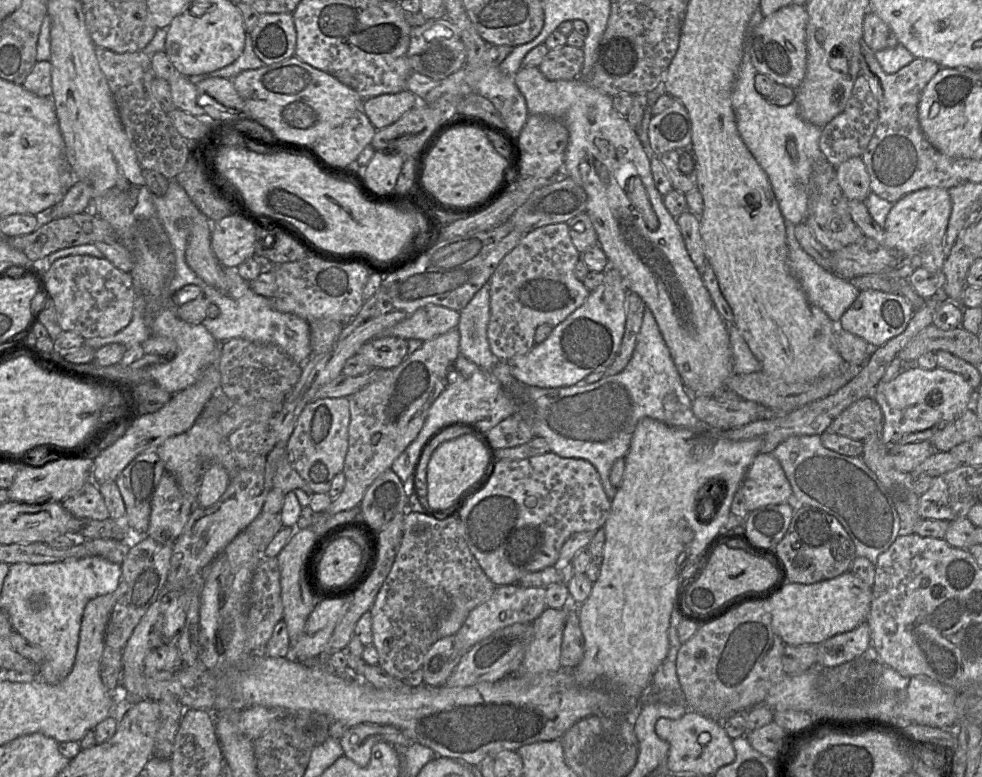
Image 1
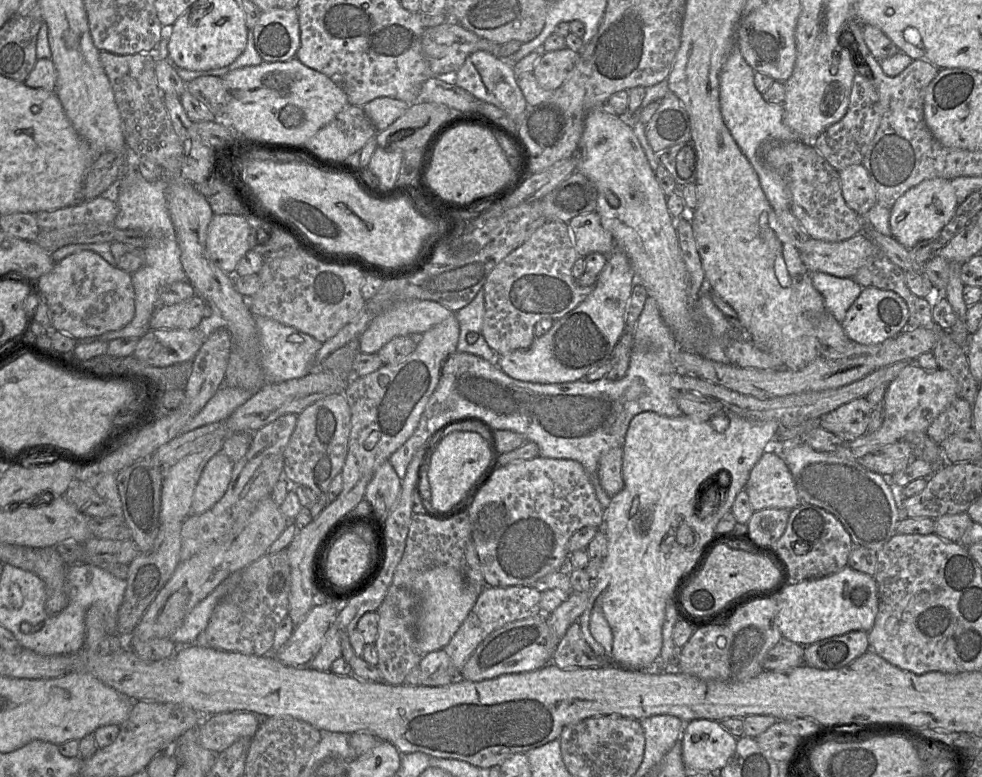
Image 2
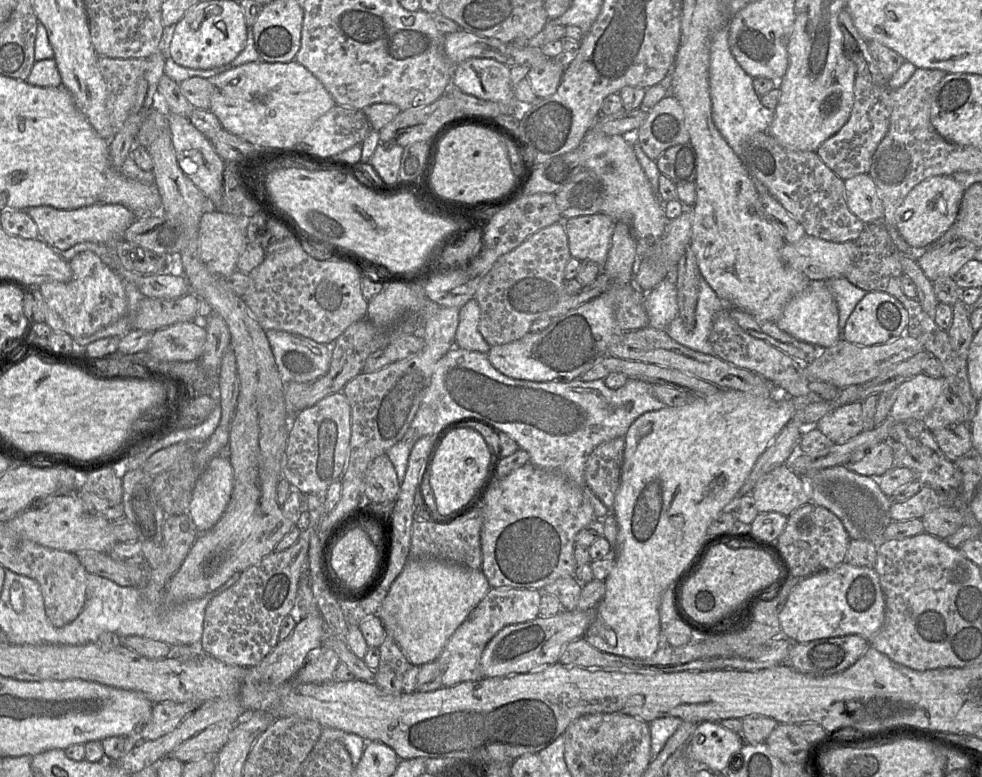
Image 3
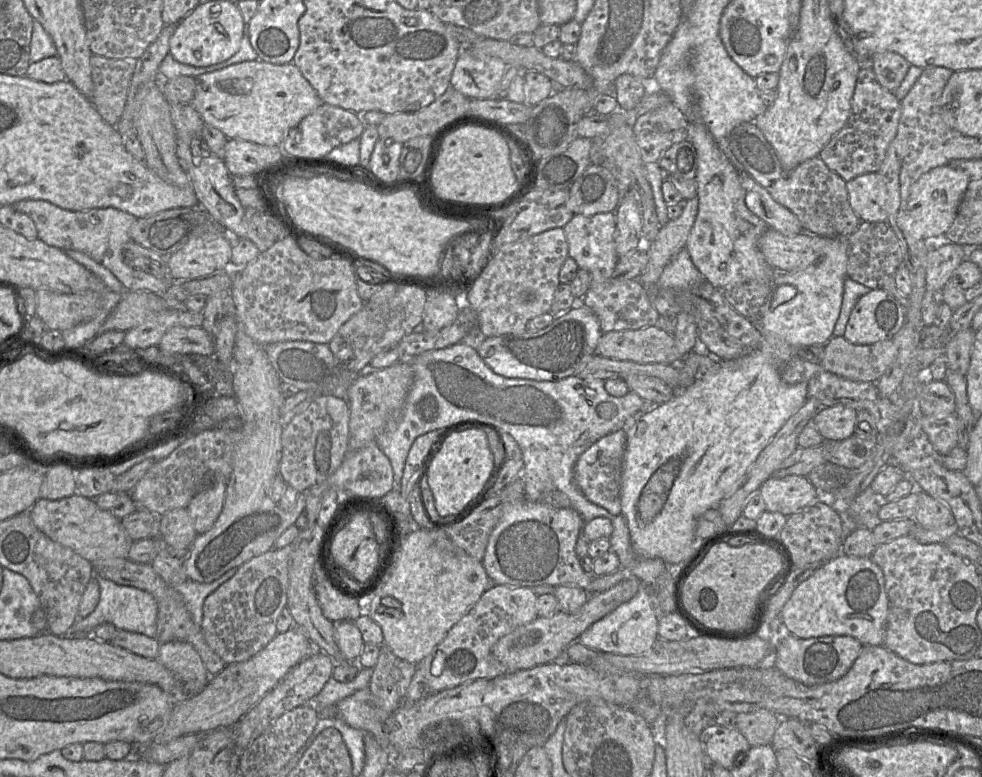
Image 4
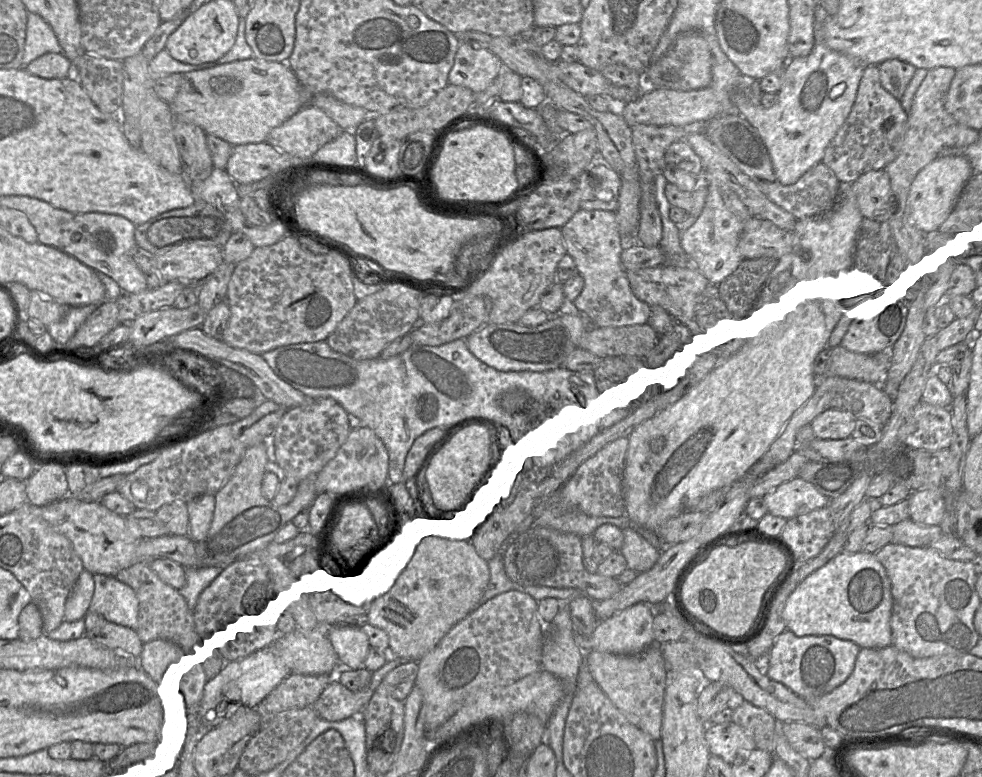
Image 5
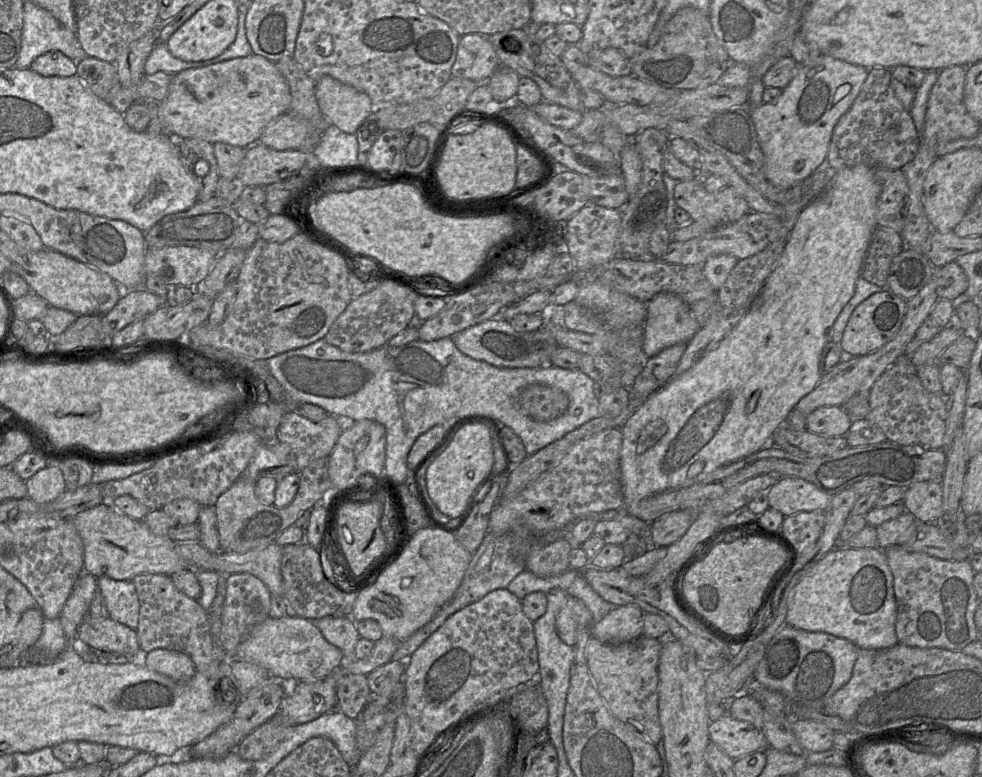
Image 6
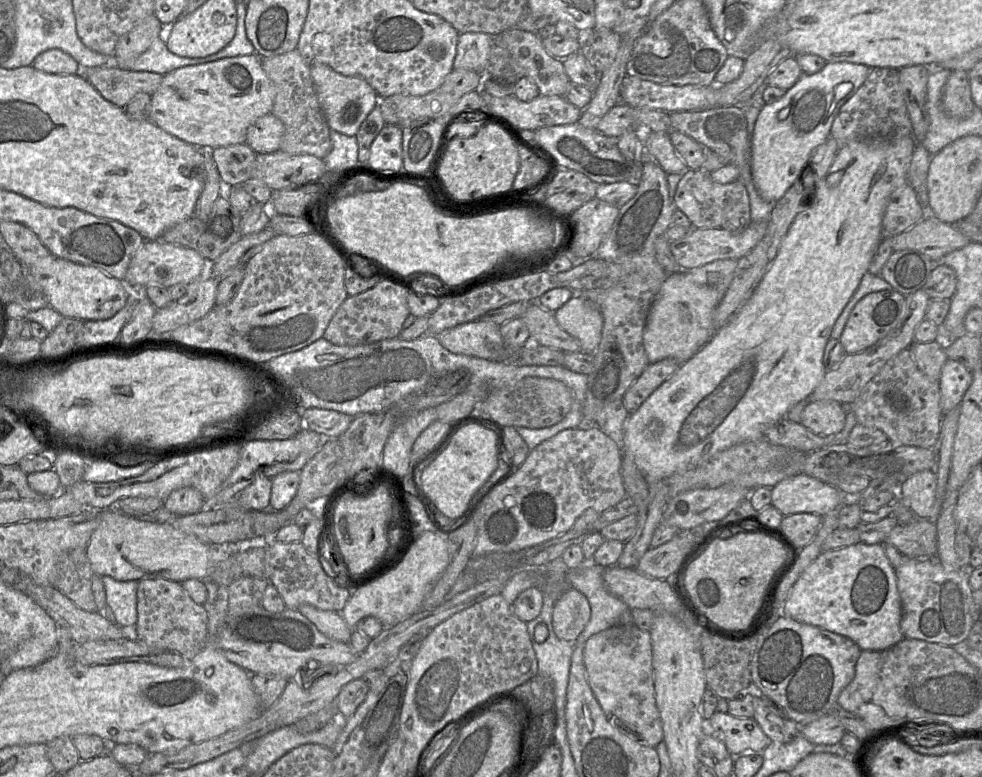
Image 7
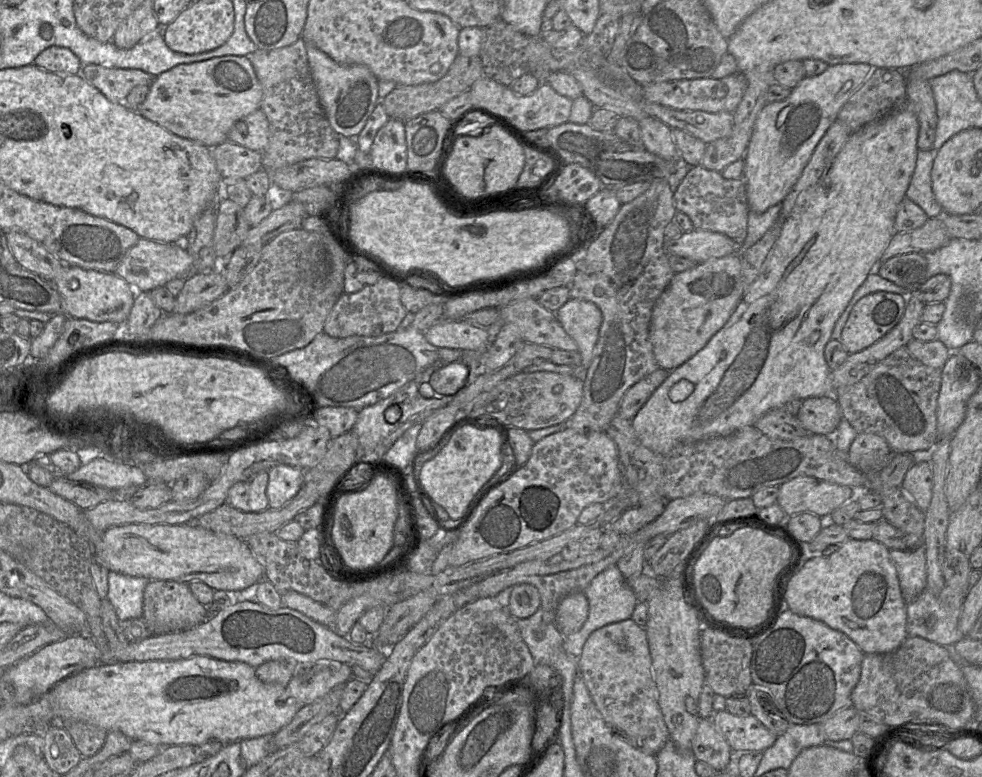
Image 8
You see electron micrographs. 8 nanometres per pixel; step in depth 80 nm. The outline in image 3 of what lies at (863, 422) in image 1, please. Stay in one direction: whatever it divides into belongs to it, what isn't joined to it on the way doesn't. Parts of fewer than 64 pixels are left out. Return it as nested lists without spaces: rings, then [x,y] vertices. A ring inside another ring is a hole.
[[[862,403],[839,406],[824,415],[814,426],[832,443],[844,443],[863,431]]]

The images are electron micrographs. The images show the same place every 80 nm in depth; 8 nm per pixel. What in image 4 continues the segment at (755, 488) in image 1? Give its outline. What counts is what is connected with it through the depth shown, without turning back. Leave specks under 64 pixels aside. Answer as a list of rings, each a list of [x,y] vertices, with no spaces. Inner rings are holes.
[[[806,476],[770,477],[759,488],[766,511],[790,516],[817,502],[831,504],[832,496],[823,496]]]

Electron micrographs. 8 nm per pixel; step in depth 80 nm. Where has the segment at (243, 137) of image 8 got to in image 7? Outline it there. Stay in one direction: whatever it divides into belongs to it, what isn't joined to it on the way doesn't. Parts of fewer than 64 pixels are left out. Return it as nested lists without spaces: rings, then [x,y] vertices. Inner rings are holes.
[[[272,113],[259,117],[248,129],[245,143],[256,153],[280,150],[285,127]]]

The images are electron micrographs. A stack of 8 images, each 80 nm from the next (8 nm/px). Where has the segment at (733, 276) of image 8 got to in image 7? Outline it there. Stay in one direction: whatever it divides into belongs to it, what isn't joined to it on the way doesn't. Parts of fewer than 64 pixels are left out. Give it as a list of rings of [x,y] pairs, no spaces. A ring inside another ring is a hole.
[[[717,260],[667,276],[651,304],[644,328],[643,345],[650,363],[671,358],[682,365],[709,342],[715,334],[714,311],[729,288],[737,265],[736,260]]]

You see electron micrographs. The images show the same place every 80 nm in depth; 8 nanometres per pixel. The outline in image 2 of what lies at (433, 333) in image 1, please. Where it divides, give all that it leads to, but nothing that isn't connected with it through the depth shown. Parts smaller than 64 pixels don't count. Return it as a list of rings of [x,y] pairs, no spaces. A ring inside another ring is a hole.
[[[407,299],[399,301],[372,320],[359,338],[359,350],[365,354],[377,353],[391,339],[415,333],[423,334],[452,314],[449,309],[430,300]]]

